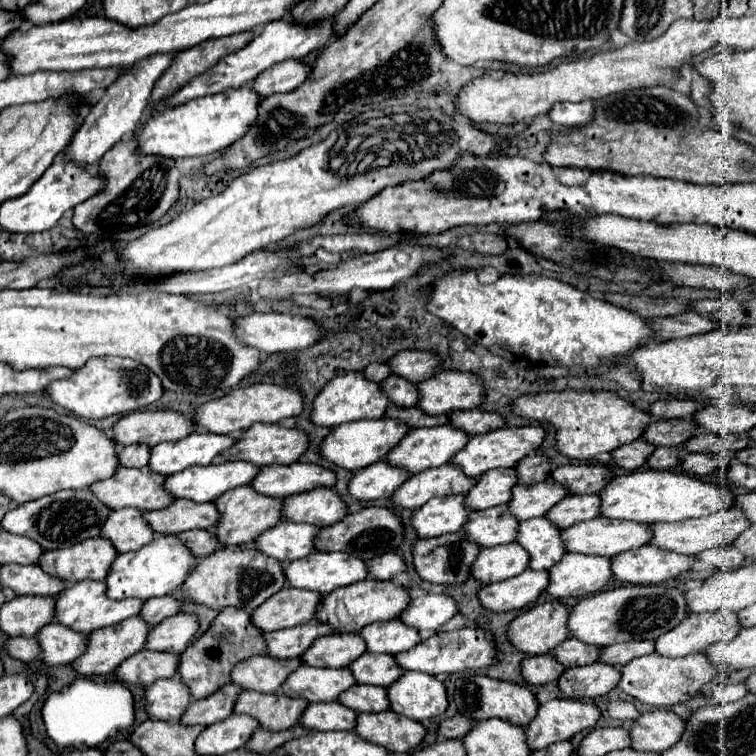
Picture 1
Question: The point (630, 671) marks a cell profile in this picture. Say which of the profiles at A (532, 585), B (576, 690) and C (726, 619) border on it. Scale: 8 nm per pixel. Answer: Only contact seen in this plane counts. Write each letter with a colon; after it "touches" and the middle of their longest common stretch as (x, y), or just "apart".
A: apart
B: touches (620, 676)
C: touches (677, 656)

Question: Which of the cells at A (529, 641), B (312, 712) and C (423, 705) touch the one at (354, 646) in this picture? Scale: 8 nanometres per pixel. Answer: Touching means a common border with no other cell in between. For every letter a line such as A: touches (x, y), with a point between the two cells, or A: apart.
A: apart
B: apart
C: apart

